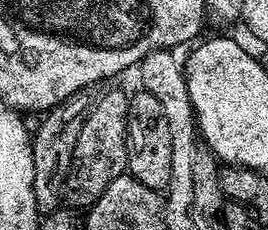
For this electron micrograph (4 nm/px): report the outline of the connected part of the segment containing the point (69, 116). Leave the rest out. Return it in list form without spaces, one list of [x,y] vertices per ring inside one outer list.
[[[86,88],[67,96],[67,100],[44,111],[42,118],[45,119],[38,124],[37,130],[35,126],[32,131],[33,167],[35,168],[33,191],[38,211],[53,212],[62,205],[63,187],[75,152],[75,140],[79,140],[79,132],[83,132],[83,120],[87,120],[93,103],[99,97],[98,91],[95,91],[96,89]]]

